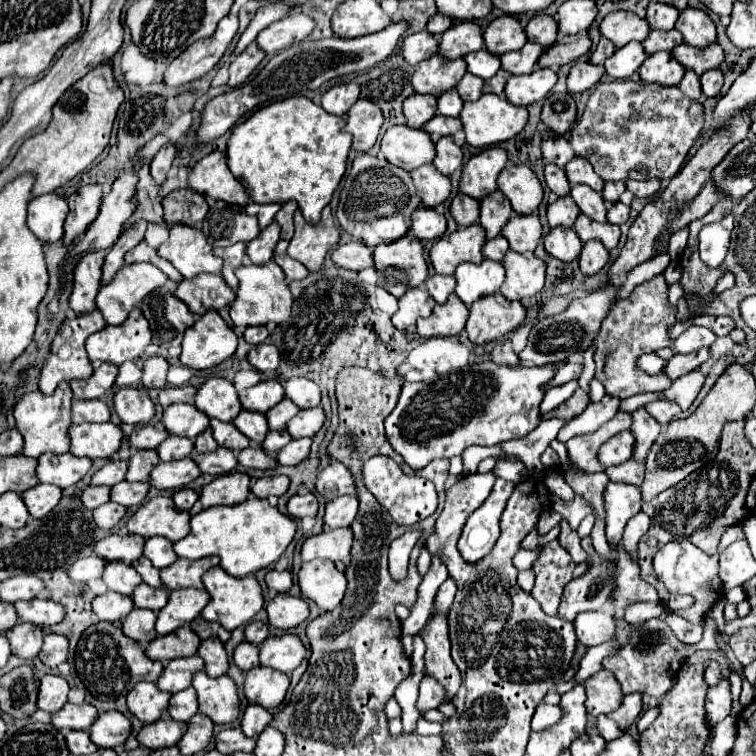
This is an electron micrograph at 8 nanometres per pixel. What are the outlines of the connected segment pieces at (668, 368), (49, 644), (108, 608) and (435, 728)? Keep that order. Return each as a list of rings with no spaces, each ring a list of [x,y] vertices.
[[[708,348],[706,350],[696,350],[692,354],[674,354],[666,366],[664,366],[664,374],[670,378],[670,380],[676,380],[680,378],[682,374],[688,374],[690,370],[698,368],[702,362],[708,360]]]
[[[58,634],[46,636],[44,646],[42,646],[42,654],[38,658],[50,668],[58,668],[58,664],[68,660],[68,638],[58,636]]]
[[[106,592],[98,598],[94,598],[92,602],[92,610],[100,620],[108,620],[108,622],[116,622],[116,620],[124,620],[130,610],[134,608],[134,602],[130,596],[122,596],[118,592]]]
[[[418,720],[416,732],[422,734],[422,736],[442,736],[442,726],[428,722],[428,720]]]

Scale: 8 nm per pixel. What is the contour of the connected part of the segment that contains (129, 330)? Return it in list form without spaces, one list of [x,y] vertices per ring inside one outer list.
[[[134,308],[126,322],[122,322],[120,326],[106,326],[100,332],[88,336],[86,352],[92,366],[100,366],[102,362],[112,362],[120,366],[128,360],[136,360],[150,344],[150,340],[150,324],[146,322],[142,310]]]

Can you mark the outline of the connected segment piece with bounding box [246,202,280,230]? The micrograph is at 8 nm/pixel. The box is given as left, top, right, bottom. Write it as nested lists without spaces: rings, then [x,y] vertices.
[[[252,202],[252,204],[246,206],[246,212],[258,218],[258,224],[260,224],[262,230],[264,230],[270,222],[274,222],[274,216],[276,216],[278,210],[280,210],[280,204],[254,204],[254,202]]]

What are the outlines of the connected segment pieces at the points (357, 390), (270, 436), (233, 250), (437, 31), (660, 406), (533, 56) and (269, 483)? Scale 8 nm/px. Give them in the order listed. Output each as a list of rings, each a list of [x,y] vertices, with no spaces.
[[[344,368],[338,374],[336,398],[338,398],[338,410],[340,410],[340,426],[328,446],[328,454],[336,458],[338,462],[346,464],[346,468],[354,476],[358,476],[362,472],[364,462],[376,454],[390,456],[400,464],[402,470],[410,470],[404,458],[394,452],[394,448],[390,446],[384,434],[384,420],[396,406],[398,390],[400,390],[400,378],[394,378],[388,382],[378,372],[372,372],[368,368]]]
[[[288,430],[268,432],[268,434],[266,434],[266,440],[262,442],[262,448],[264,448],[268,454],[276,454],[276,452],[282,450],[290,440],[292,440],[292,436],[288,434]]]
[[[238,242],[230,248],[218,248],[216,254],[224,260],[224,268],[222,268],[222,276],[224,280],[228,282],[228,286],[232,290],[238,290],[238,278],[234,276],[234,270],[238,266],[242,266],[242,260],[244,260],[244,254],[246,254],[246,244]]]
[[[438,12],[438,14],[434,14],[434,16],[428,20],[426,30],[428,30],[430,34],[434,34],[434,36],[442,36],[450,26],[452,26],[452,18]]]
[[[656,400],[656,402],[650,402],[646,406],[648,414],[660,424],[660,426],[666,426],[670,420],[674,420],[676,416],[680,416],[680,406],[674,406],[674,402],[664,402],[664,400]]]
[[[528,42],[518,52],[502,54],[500,56],[502,68],[508,70],[510,74],[530,74],[536,68],[536,64],[538,64],[540,54],[542,54],[542,46],[536,46],[534,42]]]
[[[264,476],[256,480],[252,486],[252,494],[256,498],[268,498],[268,496],[282,496],[288,490],[288,476]]]

